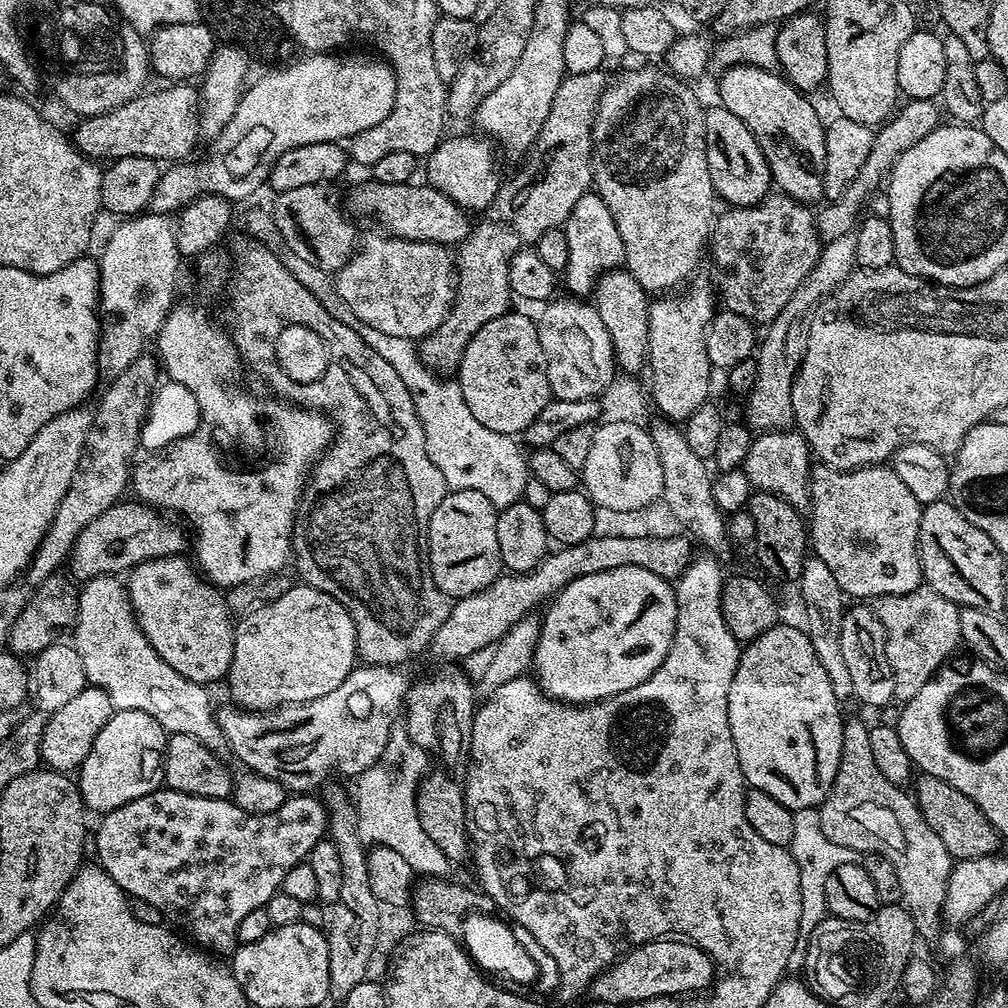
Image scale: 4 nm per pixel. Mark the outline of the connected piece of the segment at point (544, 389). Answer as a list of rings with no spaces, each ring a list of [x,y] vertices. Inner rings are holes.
[[[510,310],[494,322],[486,322],[466,346],[460,359],[458,383],[470,414],[498,434],[523,434],[553,399],[547,380],[547,360],[539,341],[537,321]]]

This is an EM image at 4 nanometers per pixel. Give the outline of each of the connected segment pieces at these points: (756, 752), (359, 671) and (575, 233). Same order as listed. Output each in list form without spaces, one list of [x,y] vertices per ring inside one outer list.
[[[777,622],[757,640],[749,640],[743,645],[738,670],[730,682],[730,734],[734,738],[734,750],[738,754],[747,787],[770,794],[770,798],[782,802],[782,806],[786,806],[792,813],[807,808],[819,809],[834,782],[834,774],[838,774],[838,762],[842,754],[842,704],[836,699],[830,686],[829,669],[824,669],[819,655],[821,653],[810,642],[803,627],[791,628],[784,622]]]
[[[356,666],[352,672],[330,694],[312,701],[307,705],[308,717],[293,728],[280,728],[277,732],[264,732],[256,736],[256,728],[244,721],[245,711],[235,703],[228,702],[225,708],[215,709],[216,720],[224,737],[228,739],[228,747],[232,754],[245,764],[249,773],[256,773],[268,779],[274,779],[284,785],[292,794],[312,794],[324,780],[327,772],[340,772],[344,776],[358,778],[367,768],[374,767],[384,752],[388,741],[393,739],[392,723],[396,720],[396,711],[401,711],[406,700],[406,683],[390,666]]]
[[[592,190],[578,199],[563,229],[570,246],[570,262],[562,273],[562,284],[569,288],[567,291],[573,297],[584,298],[595,289],[605,272],[619,269],[624,264],[622,234],[618,234],[618,226],[614,226],[614,218],[606,202]]]

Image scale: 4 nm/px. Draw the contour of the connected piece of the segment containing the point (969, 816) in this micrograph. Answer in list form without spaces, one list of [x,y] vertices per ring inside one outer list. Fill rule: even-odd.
[[[921,775],[919,779],[915,781],[915,784],[917,783],[916,792],[914,791],[916,804],[920,808],[920,813],[924,815],[924,821],[930,826],[930,830],[934,830],[938,838],[942,838],[942,846],[946,846],[946,850],[953,858],[973,860],[983,856],[995,857],[999,853],[996,851],[1000,848],[1002,837],[973,800],[966,798],[966,794],[954,790],[954,786],[933,776]]]

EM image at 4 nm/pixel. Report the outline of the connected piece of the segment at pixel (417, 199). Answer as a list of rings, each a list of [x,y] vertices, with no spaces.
[[[368,178],[360,188],[360,193],[352,200],[352,208],[360,216],[369,216],[381,224],[381,229],[387,230],[391,235],[402,240],[431,240],[433,244],[456,246],[467,239],[470,233],[469,213],[454,203],[447,194],[439,192],[436,188],[425,186],[423,183],[409,182],[407,184],[383,184]]]

